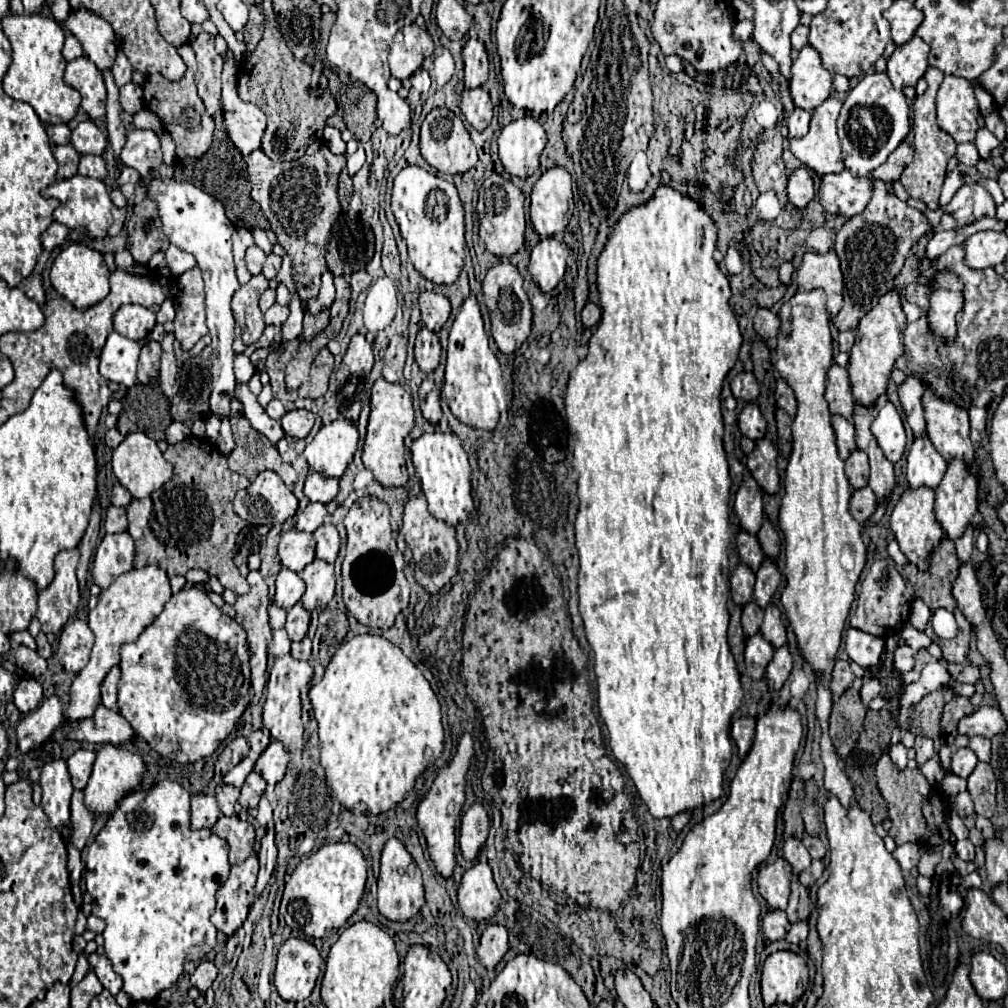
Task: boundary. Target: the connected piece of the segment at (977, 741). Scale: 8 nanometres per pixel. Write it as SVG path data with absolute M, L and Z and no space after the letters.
M971 737L969 747L975 751L979 761L989 763L989 759L991 759L991 741L987 737Z

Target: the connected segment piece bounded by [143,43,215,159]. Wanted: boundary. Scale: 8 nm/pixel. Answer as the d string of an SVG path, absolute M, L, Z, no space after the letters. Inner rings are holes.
M189 43L177 47L177 53L181 55L181 59L185 61L187 65L187 71L185 71L185 77L181 81L165 81L165 77L161 77L161 73L157 75L149 75L143 89L145 89L145 105L159 115L159 119L163 121L163 127L171 133L173 137L173 143L175 143L175 155L179 159L185 159L185 157L201 157L209 145L211 145L211 139L213 139L213 119L205 113L205 105L203 101L199 99L197 95L197 87L195 87L195 81L193 81L193 75L195 75L195 53L191 49Z

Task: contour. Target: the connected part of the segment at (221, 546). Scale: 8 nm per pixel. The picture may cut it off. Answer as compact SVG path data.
M191 435L177 445L169 445L163 455L173 465L171 481L153 497L132 499L127 505L127 533L135 541L133 565L159 563L169 575L185 575L197 567L209 571L235 595L247 593L249 585L233 563L235 539L245 527L245 521L233 511L233 497L243 479L229 469L227 457L207 439Z

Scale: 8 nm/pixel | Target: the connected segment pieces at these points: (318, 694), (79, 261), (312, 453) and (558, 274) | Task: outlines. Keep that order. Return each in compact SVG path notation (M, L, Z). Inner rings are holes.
M355 635L343 641L331 657L319 685L309 689L309 699L319 723L321 765L327 783L343 807L355 813L379 815L393 809L423 769L443 751L443 725L439 701L429 681L403 651L381 635Z
M69 243L57 255L51 269L51 283L59 295L73 303L77 309L87 309L109 295L109 269L103 255L83 243Z
M339 417L323 425L313 441L305 447L307 463L313 471L325 477L341 477L347 465L353 461L359 433L351 419Z
M555 237L541 239L533 251L529 261L529 271L543 293L555 289L555 285L563 279L567 267L567 247Z

